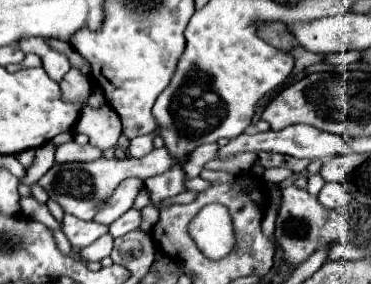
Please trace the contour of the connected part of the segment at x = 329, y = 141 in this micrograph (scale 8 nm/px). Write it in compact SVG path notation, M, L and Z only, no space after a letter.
M293 124L293 126L287 126L283 130L267 130L267 132L257 132L257 134L241 134L233 140L229 140L227 146L221 146L219 152L217 152L217 158L225 160L225 158L231 158L235 154L241 154L241 152L279 152L279 154L287 154L287 156L295 156L295 158L329 158L329 156L337 156L345 150L343 146L343 138L337 136L337 134L327 134L327 132L321 132L313 126L307 126L307 124Z

